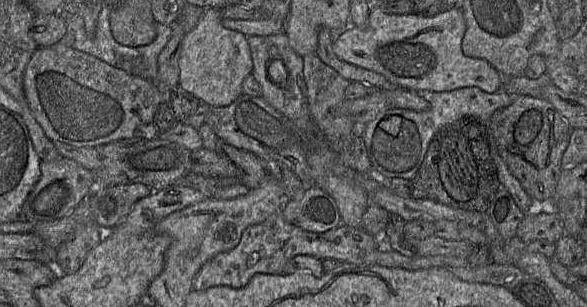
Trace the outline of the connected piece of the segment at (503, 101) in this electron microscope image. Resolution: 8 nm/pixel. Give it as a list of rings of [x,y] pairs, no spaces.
[[[543,73],[537,79],[525,76],[504,78],[502,89],[495,93],[486,93],[478,87],[463,87],[442,92],[419,91],[418,94],[430,103],[428,110],[417,112],[402,108],[387,109],[360,127],[371,165],[388,180],[413,180],[425,159],[431,138],[439,128],[464,116],[473,116],[482,122],[488,122],[497,109],[509,106],[515,96],[541,96],[542,89],[550,84],[550,77]]]

